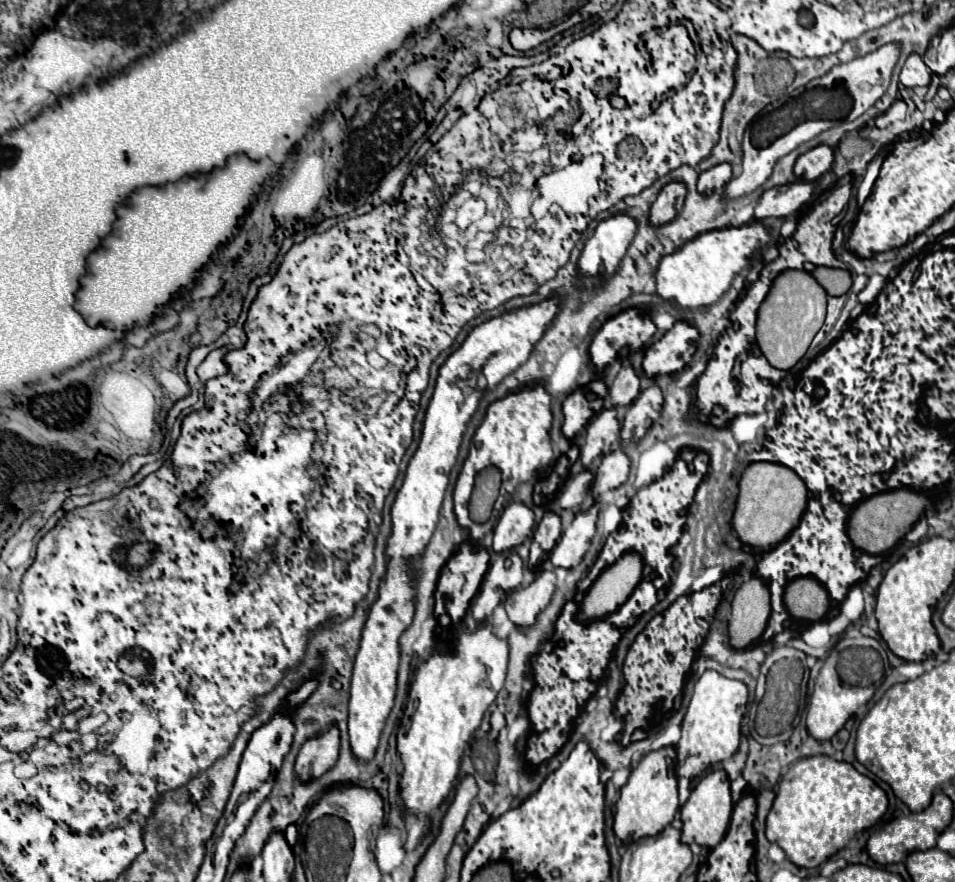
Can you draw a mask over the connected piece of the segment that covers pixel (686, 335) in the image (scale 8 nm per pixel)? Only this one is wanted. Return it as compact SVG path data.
M678 320L660 340L646 348L644 372L654 378L660 374L680 372L694 356L700 332L686 320Z

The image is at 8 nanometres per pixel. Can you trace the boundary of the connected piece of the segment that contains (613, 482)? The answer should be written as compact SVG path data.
M624 448L604 454L594 476L594 496L600 496L602 492L624 484L628 478L628 470L630 470L630 458L624 452Z

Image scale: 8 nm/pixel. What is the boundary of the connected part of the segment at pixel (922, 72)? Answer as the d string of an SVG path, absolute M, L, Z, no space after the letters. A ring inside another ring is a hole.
M910 54L902 72L900 72L900 82L906 88L916 88L916 86L928 86L930 84L930 68L924 64L920 54Z

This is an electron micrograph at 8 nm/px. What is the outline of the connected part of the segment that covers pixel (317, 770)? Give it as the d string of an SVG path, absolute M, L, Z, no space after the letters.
M330 724L326 732L316 738L310 738L302 744L296 758L296 774L300 780L312 780L332 768L332 762L338 758L340 732L336 724Z

